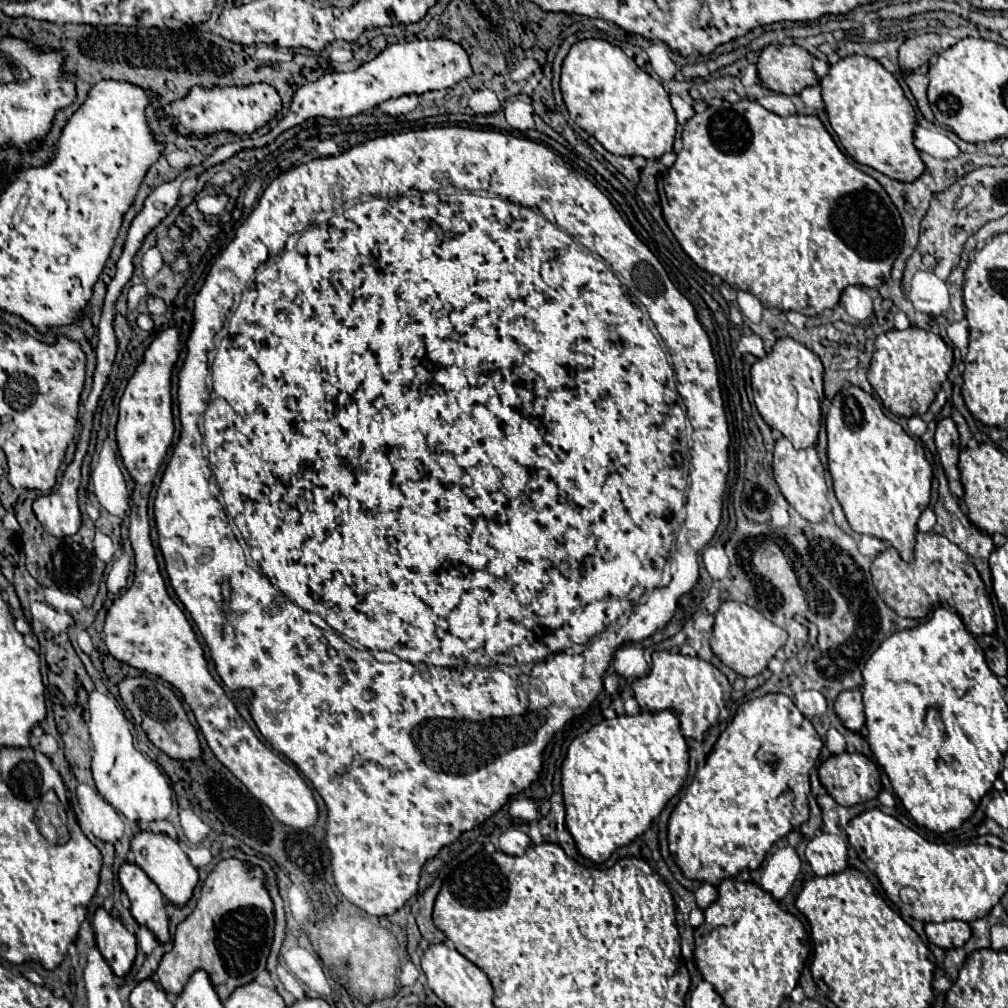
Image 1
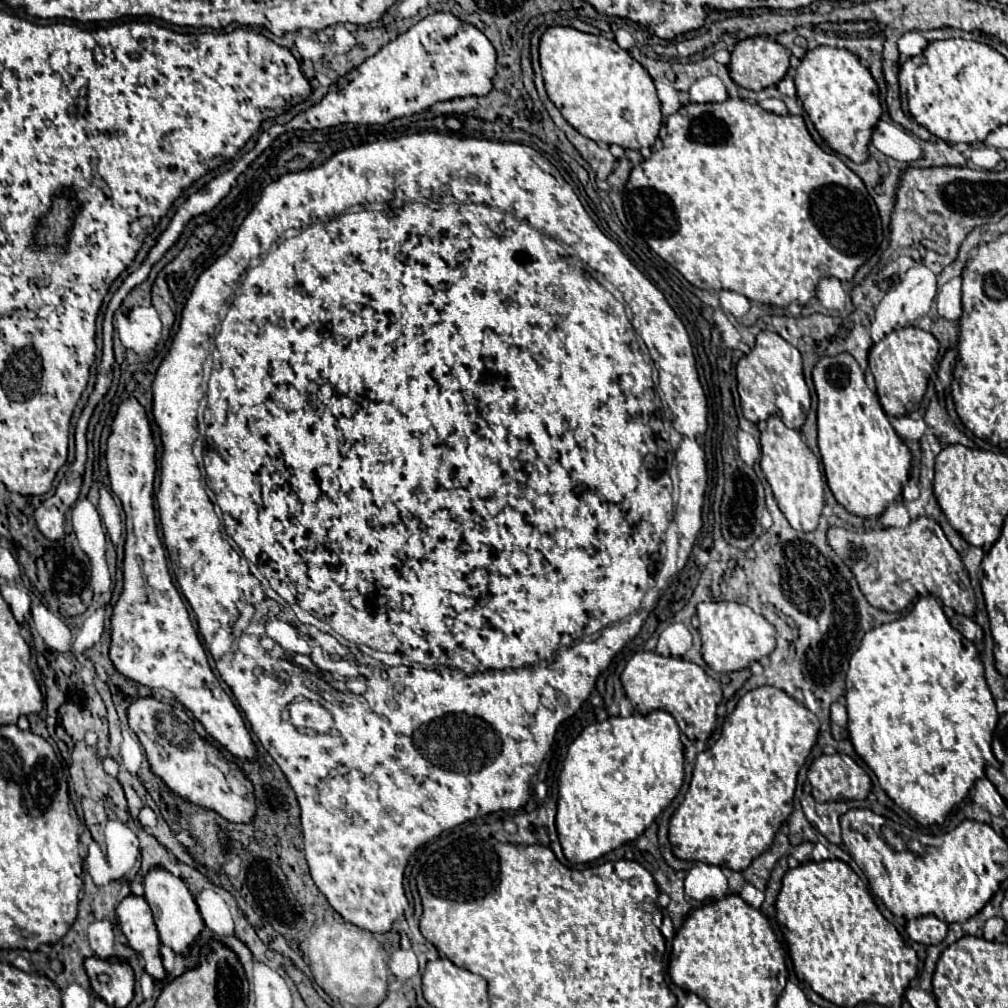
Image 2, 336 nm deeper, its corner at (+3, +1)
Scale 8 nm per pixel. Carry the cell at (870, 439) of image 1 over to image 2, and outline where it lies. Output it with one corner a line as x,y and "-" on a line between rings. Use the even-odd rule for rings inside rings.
836,354
836,356
824,356
812,370
814,388
818,394
818,448
820,458
824,464
826,482
836,496
836,500
852,514
862,518
874,518
880,516
888,504
892,504
906,484
906,478
910,476
910,450
906,444
894,434
894,428
884,414
876,394
866,386
864,372
854,360
852,354

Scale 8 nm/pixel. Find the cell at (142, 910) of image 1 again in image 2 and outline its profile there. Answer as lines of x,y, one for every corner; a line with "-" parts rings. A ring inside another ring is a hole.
134,894
126,896
116,906
116,916
128,946
144,958
144,970
154,978
154,982
162,982
166,970
160,958
160,938
146,900

